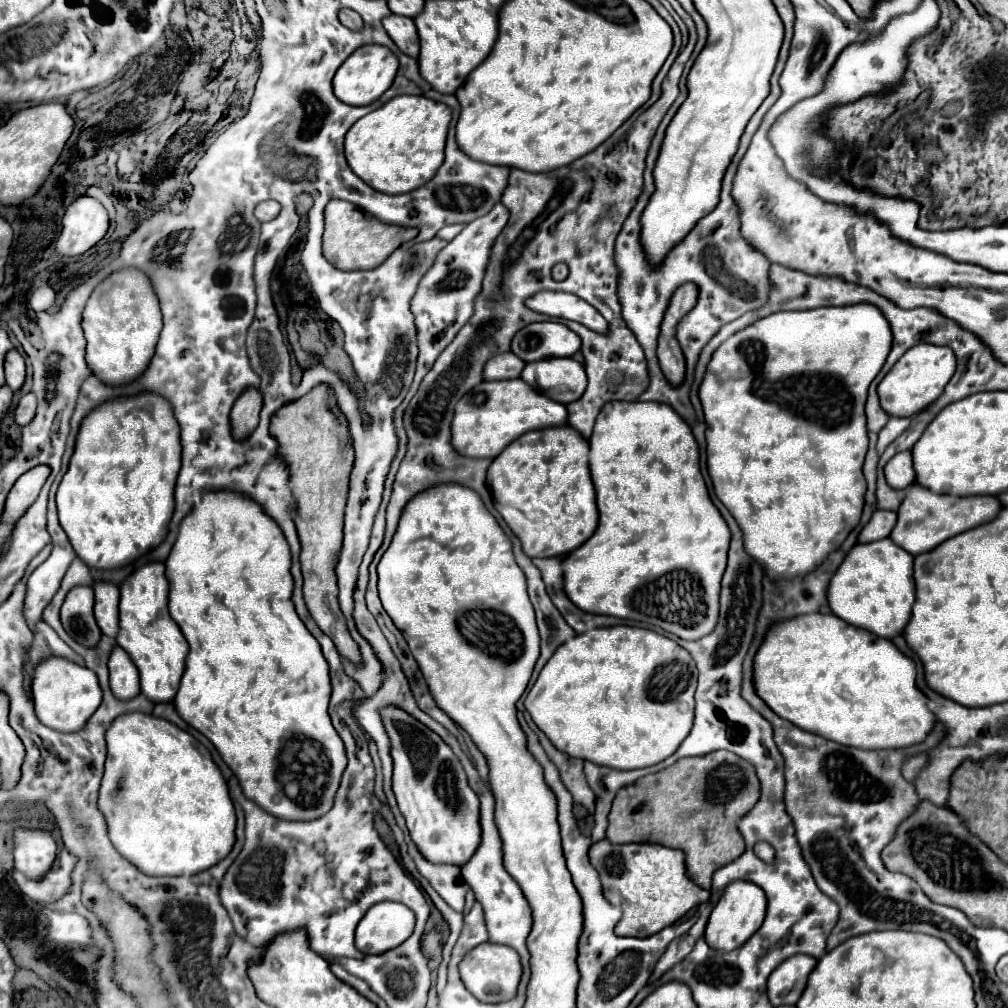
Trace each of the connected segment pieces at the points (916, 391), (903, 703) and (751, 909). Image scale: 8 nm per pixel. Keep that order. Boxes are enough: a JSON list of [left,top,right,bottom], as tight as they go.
[[878,343,956,417],[754,613,938,749],[704,879,766,949]]

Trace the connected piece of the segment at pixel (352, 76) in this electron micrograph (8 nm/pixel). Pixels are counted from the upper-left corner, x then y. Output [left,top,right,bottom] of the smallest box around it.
[334,45,398,105]

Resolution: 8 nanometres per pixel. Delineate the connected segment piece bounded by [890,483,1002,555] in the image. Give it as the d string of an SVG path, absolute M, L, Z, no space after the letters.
M914 483L908 487L906 497L898 509L898 523L892 529L890 539L912 555L926 553L932 551L936 545L944 543L946 539L964 533L964 529L974 529L978 525L992 521L1000 513L1000 509L1002 503L998 501L998 497L992 495L970 495L970 497L940 495Z

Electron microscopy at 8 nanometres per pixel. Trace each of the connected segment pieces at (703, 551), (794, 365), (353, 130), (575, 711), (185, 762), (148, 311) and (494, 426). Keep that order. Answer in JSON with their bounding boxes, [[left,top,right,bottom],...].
[[564,401,730,639],[700,303,892,581],[344,95,452,195],[526,627,696,769],[98,713,236,877],[82,269,162,387],[452,379,568,457]]

